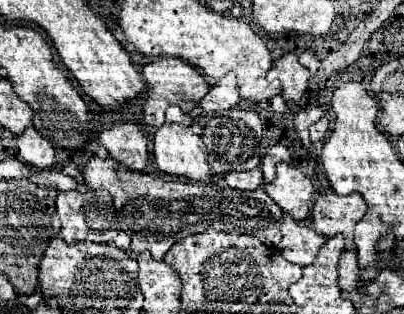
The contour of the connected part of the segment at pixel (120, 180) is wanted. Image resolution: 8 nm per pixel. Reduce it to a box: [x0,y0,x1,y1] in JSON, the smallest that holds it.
[83,157,283,261]

